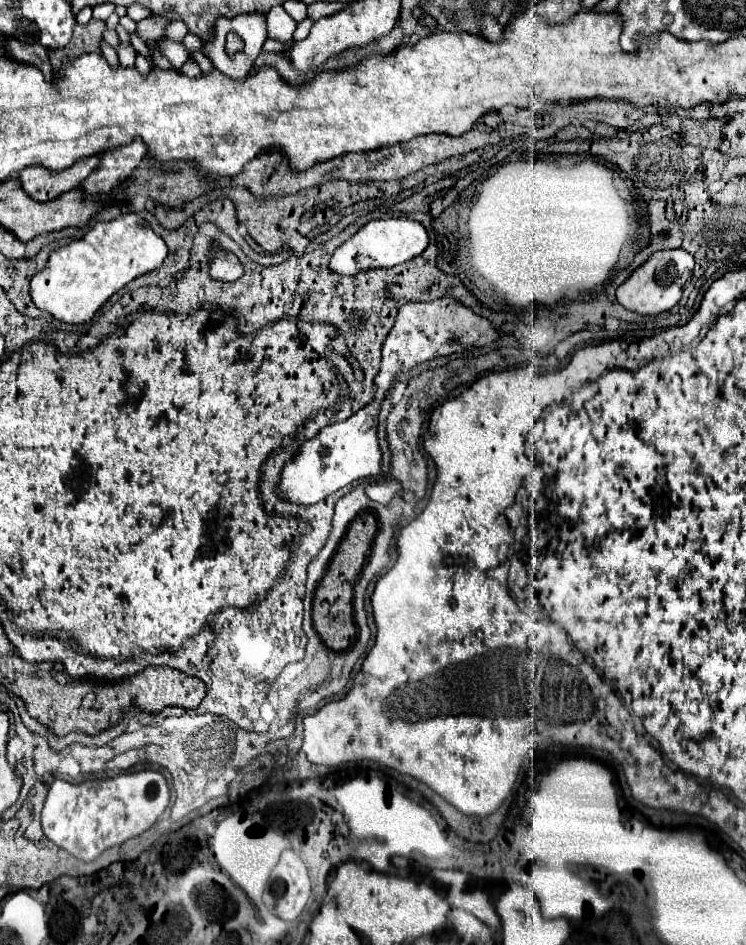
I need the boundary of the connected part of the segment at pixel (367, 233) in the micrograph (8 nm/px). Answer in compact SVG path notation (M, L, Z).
M374 219L368 221L356 235L344 241L332 255L328 269L338 275L356 275L368 267L394 267L416 255L428 245L426 229L412 219Z

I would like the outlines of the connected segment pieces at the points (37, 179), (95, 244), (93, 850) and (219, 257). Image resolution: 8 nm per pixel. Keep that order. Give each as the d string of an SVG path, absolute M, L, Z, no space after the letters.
M98 157L80 159L74 165L70 165L64 171L48 171L44 167L26 167L20 171L18 179L22 183L22 189L40 201L56 199L56 195L62 195L64 191L72 191L80 185L80 181L86 179L90 171L96 169Z
M136 213L120 215L112 221L98 221L94 227L88 229L88 233L82 239L72 241L64 247L58 247L56 251L50 253L44 269L38 271L30 279L30 297L38 309L48 311L50 315L54 315L56 319L60 319L64 323L72 323L72 325L86 323L120 287L124 287L126 283L130 283L132 279L148 273L148 271L154 271L156 267L160 267L160 263L164 263L166 251L168 251L168 247L160 239L160 235L156 235L150 229L150 225Z
M154 769L106 779L86 779L82 783L54 779L42 809L42 829L50 841L70 855L92 861L106 849L122 845L126 839L138 837L150 829L168 807L168 801L170 789L166 777Z
M214 249L212 253L212 263L210 263L210 275L222 281L232 281L232 279L240 279L240 275L244 273L242 265L238 263L238 259L232 253L222 253L218 249Z

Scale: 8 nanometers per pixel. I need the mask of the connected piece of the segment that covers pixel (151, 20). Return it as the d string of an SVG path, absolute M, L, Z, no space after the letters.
M153 15L138 22L138 35L142 37L142 41L150 41L150 39L159 39L163 36L165 27L170 21L163 16Z

